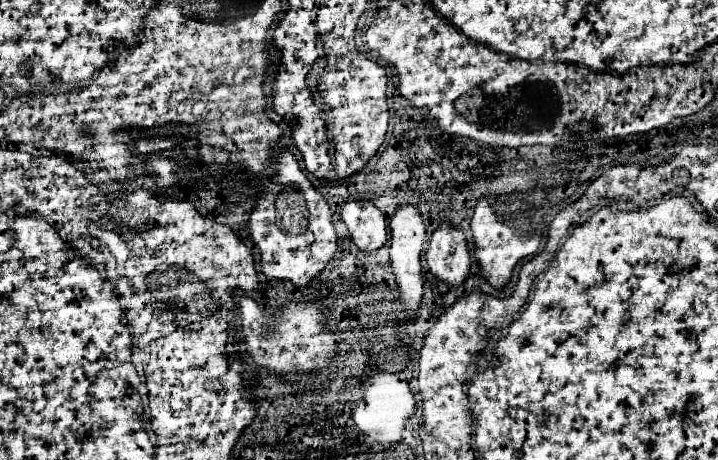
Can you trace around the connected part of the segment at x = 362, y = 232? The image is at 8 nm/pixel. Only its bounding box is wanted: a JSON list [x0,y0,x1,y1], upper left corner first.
[342,200,388,252]

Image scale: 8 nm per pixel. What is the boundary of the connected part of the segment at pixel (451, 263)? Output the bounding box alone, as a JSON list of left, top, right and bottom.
[426,222,470,288]

